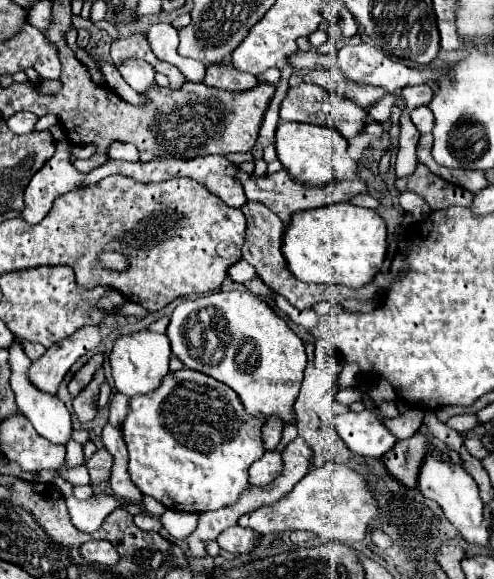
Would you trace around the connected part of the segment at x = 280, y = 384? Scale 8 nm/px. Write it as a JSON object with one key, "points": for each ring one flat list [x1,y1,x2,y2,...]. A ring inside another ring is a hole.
{"points":[[215,292,181,302,167,326,173,356,187,368,203,372,237,392,241,404,253,418,279,418,283,426,295,424,293,404,297,400,303,370,307,366,305,346,299,336,251,292]]}

